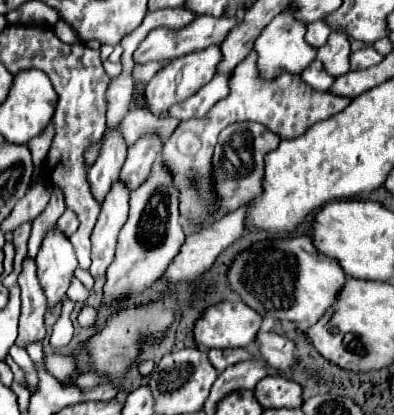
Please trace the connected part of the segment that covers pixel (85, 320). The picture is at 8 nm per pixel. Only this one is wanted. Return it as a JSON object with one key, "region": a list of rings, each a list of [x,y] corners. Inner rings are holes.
{"region":[[[83,304],[81,310],[79,310],[79,314],[77,314],[77,322],[79,322],[81,326],[91,326],[91,324],[95,322],[95,310],[93,310],[91,306]]]}

